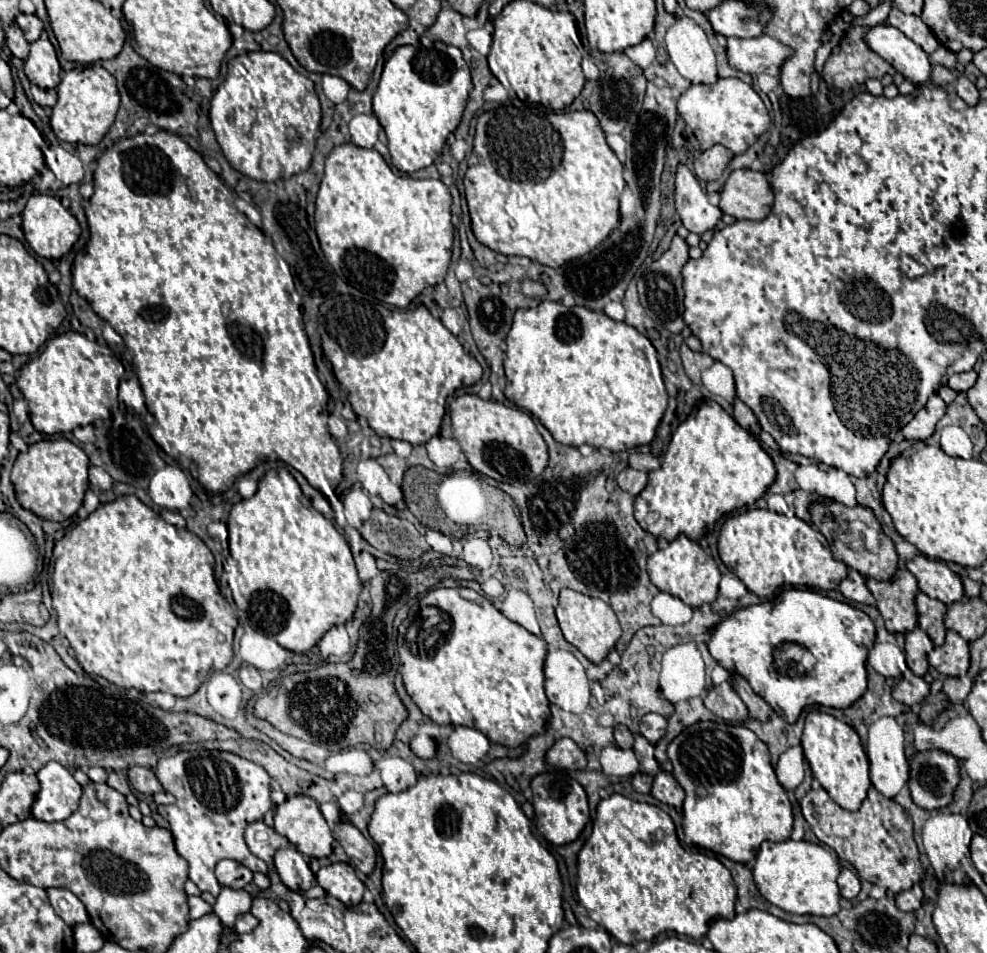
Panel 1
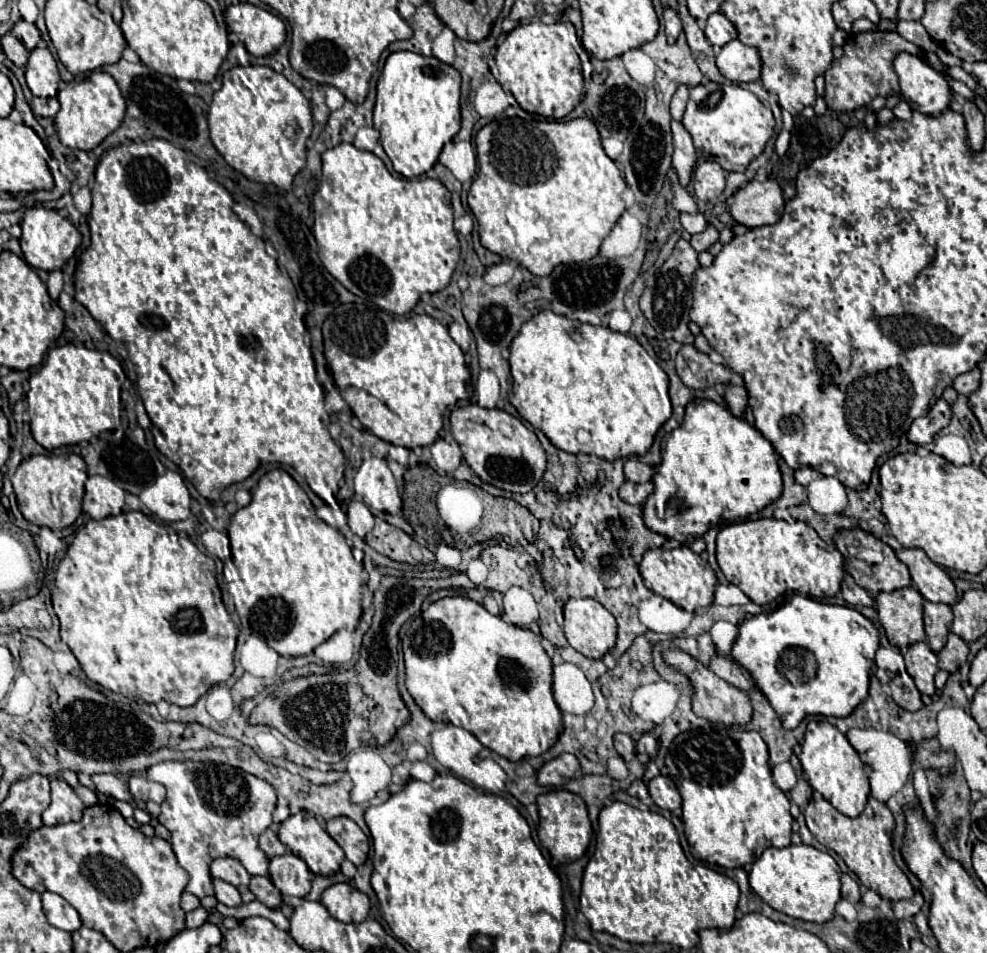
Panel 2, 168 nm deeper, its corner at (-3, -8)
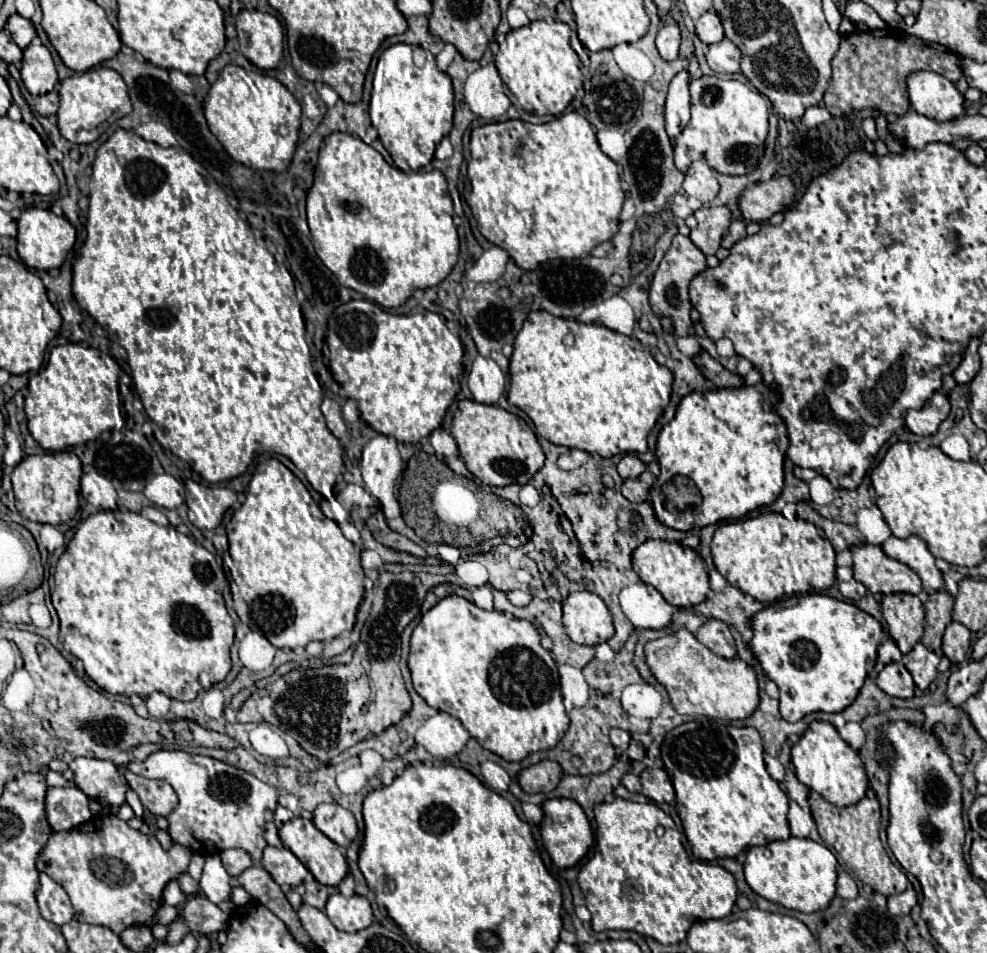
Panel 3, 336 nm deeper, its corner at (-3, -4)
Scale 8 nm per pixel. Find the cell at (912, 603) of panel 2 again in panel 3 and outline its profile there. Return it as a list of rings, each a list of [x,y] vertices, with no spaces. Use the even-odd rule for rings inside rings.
[[[893,593],[881,599],[881,609],[889,635],[901,653],[909,653],[925,631],[925,611],[921,599],[909,593]]]

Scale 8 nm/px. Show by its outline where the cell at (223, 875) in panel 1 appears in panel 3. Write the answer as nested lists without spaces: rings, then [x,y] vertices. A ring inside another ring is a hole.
[[[225,849],[221,851],[221,859],[225,863],[225,869],[229,871],[229,875],[239,875],[241,871],[249,869],[253,865],[251,855],[245,849]]]

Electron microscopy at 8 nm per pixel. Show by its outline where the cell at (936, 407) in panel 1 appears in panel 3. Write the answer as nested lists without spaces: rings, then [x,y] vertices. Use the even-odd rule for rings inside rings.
[[[935,393],[921,409],[917,411],[907,411],[905,415],[905,425],[915,433],[915,435],[933,435],[943,419],[949,415],[949,401],[947,395]]]

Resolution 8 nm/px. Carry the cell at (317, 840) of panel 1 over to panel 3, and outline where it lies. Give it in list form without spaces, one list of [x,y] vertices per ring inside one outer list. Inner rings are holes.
[[[295,817],[287,823],[283,823],[279,829],[279,837],[281,837],[283,845],[313,873],[313,877],[321,885],[337,887],[345,879],[345,875],[349,873],[349,865],[347,865],[347,859],[343,855],[343,849],[339,845],[335,845],[329,837],[325,837],[309,819]]]

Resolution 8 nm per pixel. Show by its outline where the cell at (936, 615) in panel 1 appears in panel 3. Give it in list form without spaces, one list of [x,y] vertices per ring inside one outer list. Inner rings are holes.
[[[937,591],[929,593],[925,599],[925,617],[927,617],[927,627],[921,643],[931,649],[939,651],[941,649],[941,639],[945,627],[951,623],[951,613],[953,613],[953,597],[947,591]]]

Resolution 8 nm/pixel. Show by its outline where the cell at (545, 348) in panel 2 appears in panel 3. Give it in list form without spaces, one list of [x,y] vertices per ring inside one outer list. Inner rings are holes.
[[[531,311],[523,329],[517,333],[513,347],[507,401],[531,417],[543,439],[555,445],[577,447],[591,455],[597,453],[601,457],[647,451],[647,435],[669,403],[673,375],[651,355],[643,353],[637,339],[601,325],[569,321],[547,311]]]

